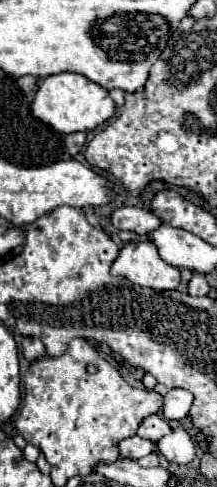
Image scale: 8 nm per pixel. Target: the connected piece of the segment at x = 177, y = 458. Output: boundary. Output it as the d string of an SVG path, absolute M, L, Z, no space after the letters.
M174 428L168 436L162 436L158 442L158 452L174 464L190 464L196 458L196 448L190 434L184 428Z

